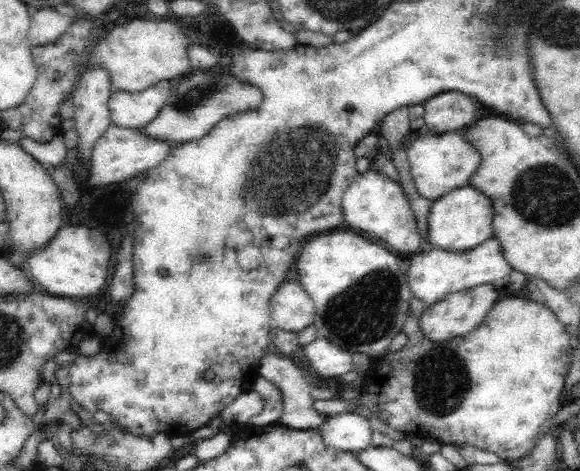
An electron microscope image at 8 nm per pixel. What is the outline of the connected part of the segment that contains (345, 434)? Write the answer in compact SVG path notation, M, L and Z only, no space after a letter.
M356 413L332 415L318 428L324 445L332 449L348 452L364 451L371 445L370 424L365 416Z

